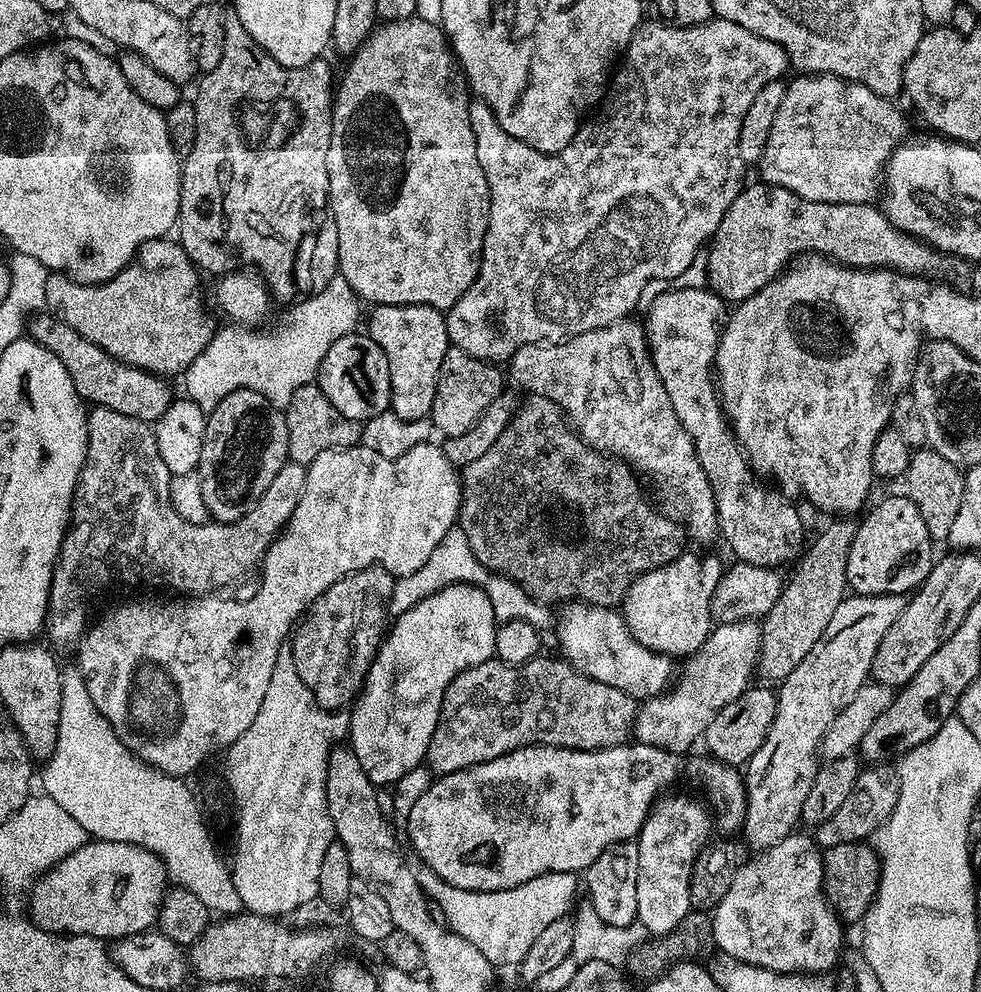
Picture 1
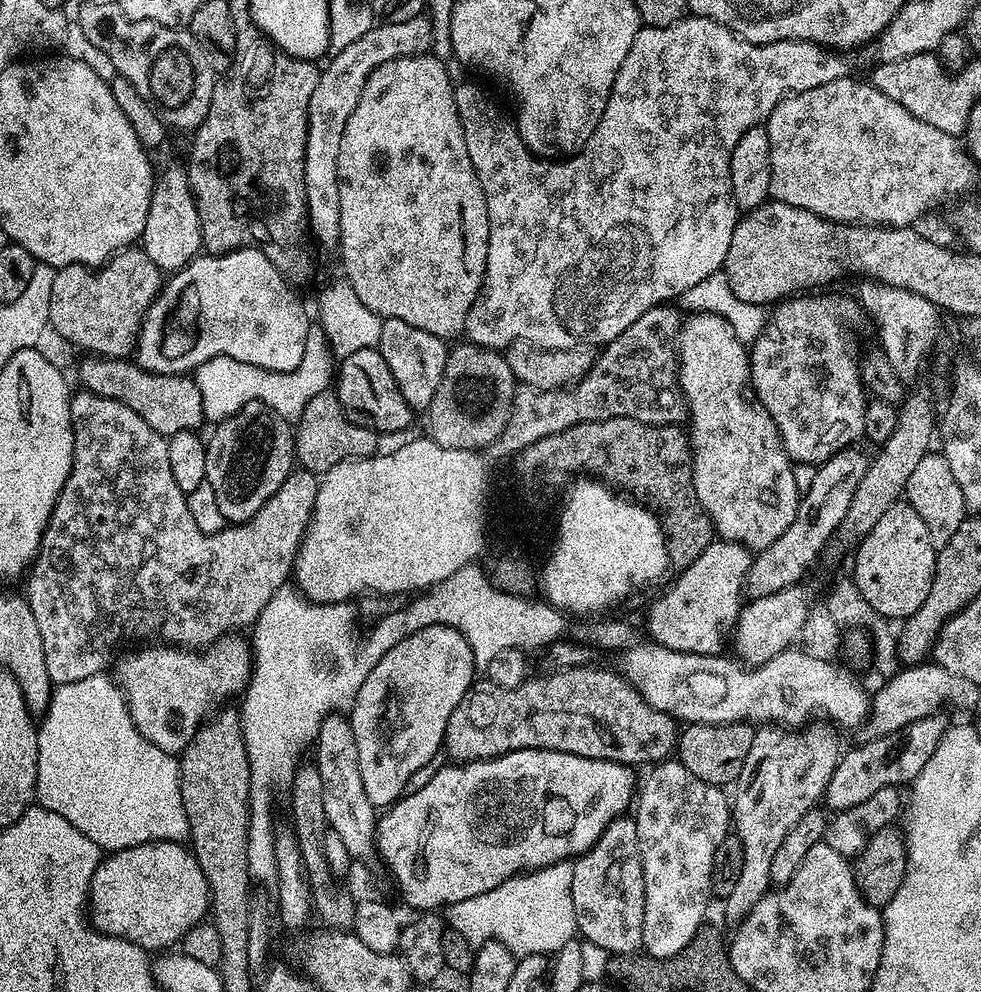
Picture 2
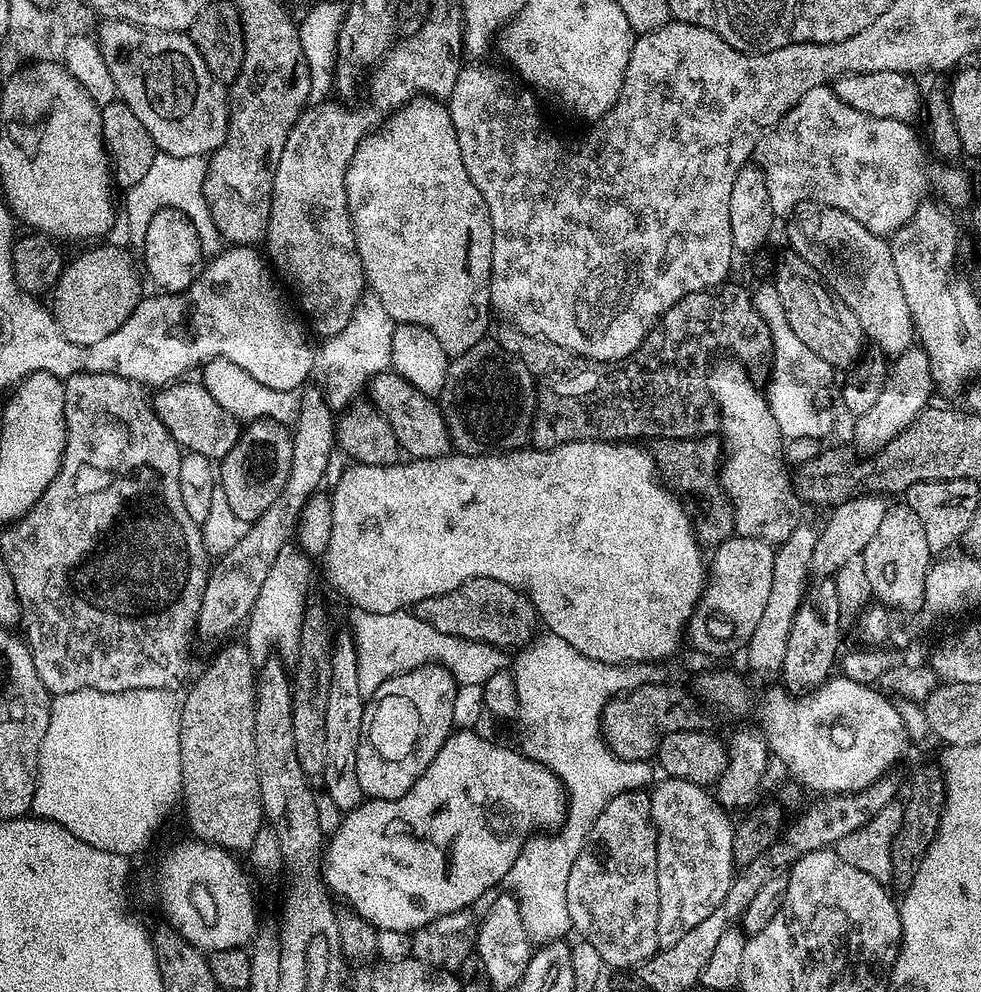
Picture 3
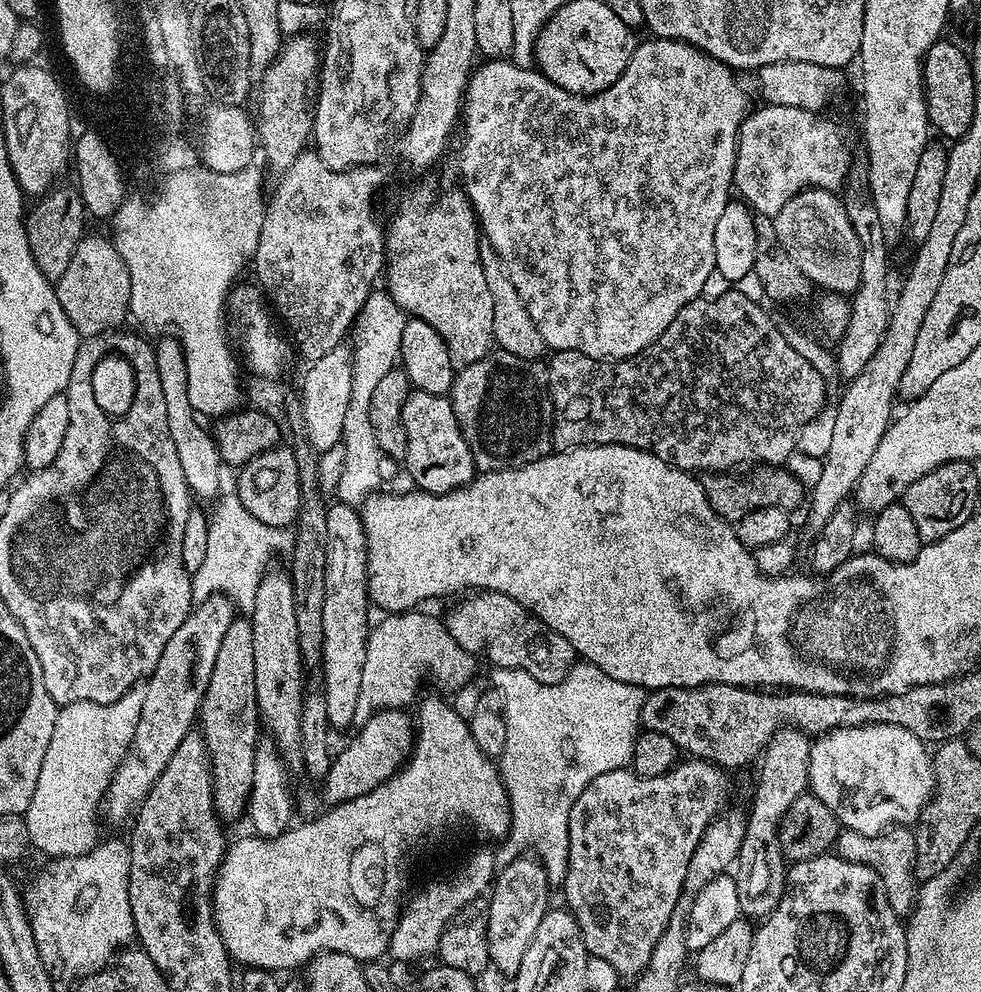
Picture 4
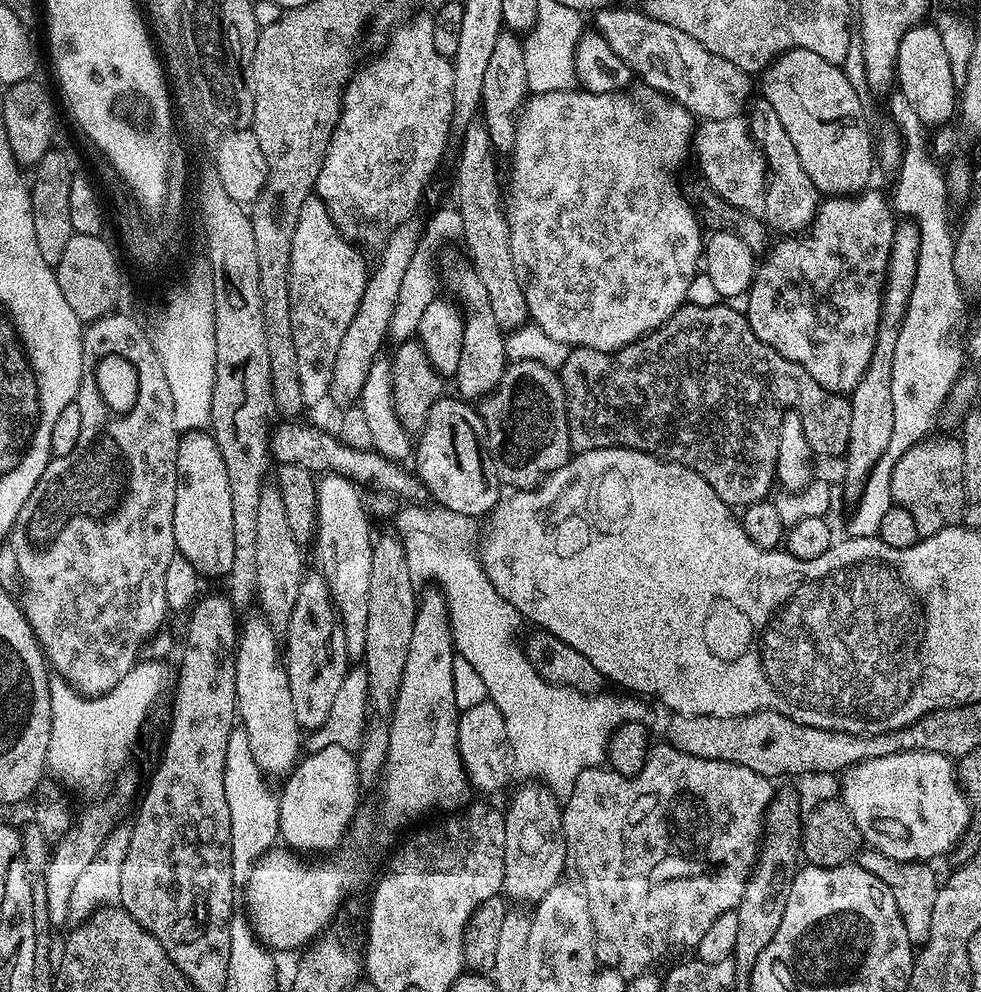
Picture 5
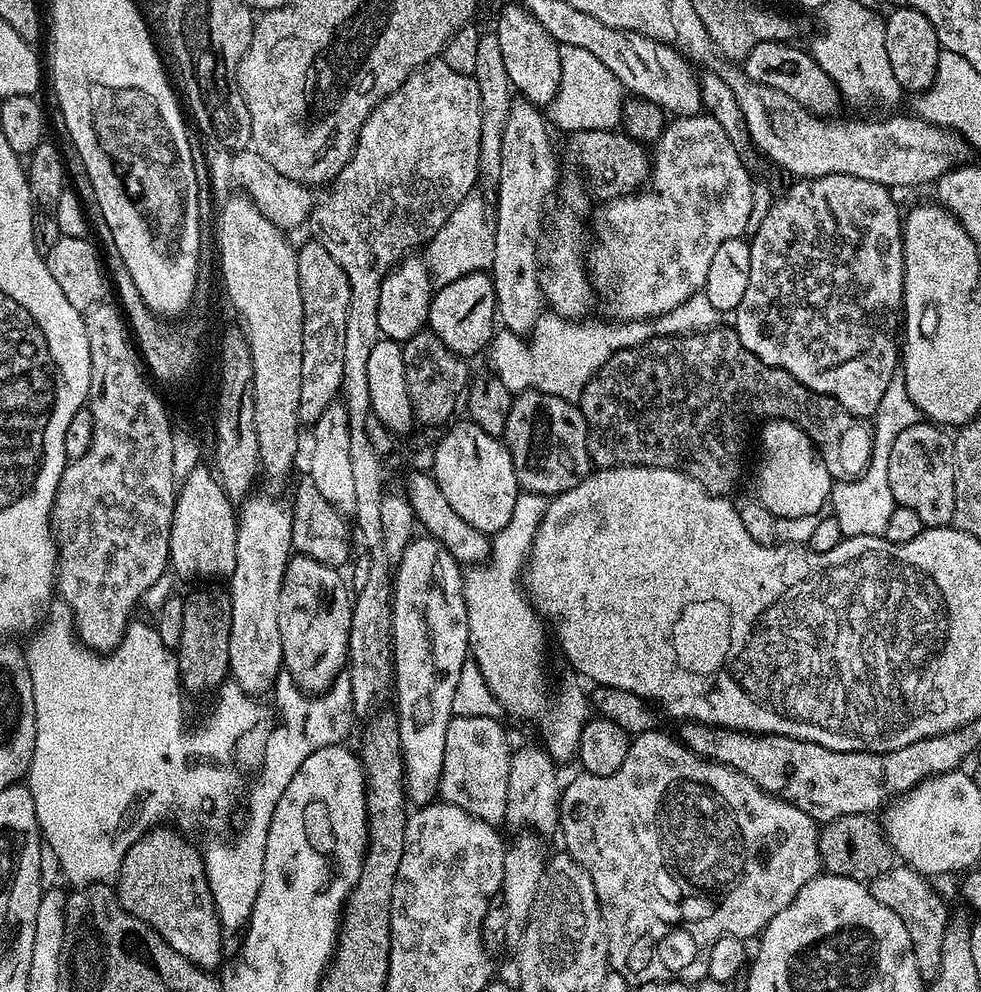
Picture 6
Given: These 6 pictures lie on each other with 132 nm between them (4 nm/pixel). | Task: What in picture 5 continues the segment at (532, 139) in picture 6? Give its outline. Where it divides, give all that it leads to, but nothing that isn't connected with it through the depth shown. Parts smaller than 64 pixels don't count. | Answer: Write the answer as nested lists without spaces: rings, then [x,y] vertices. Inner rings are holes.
[[[503,30],[498,34],[498,42],[491,51],[490,62],[487,63],[482,85],[482,119],[490,134],[490,142],[497,153],[507,153],[516,141],[516,121],[520,115],[524,101],[528,99],[528,83],[526,82],[526,58],[521,39],[513,33]]]

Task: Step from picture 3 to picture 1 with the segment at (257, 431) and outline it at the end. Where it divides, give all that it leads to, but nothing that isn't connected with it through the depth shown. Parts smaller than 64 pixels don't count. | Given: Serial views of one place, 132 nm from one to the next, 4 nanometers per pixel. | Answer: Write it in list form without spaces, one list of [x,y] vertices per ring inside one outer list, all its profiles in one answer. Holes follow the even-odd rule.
[[[239,388],[218,406],[214,406],[212,412],[207,413],[205,422],[205,438],[202,441],[202,454],[200,455],[200,481],[202,482],[202,498],[206,498],[208,515],[213,521],[221,524],[233,524],[240,520],[247,512],[250,511],[266,494],[270,482],[274,482],[274,474],[285,471],[290,456],[290,445],[288,443],[288,421],[289,417],[284,414],[276,414],[272,420],[272,428],[268,425],[268,412],[270,405],[262,394],[258,394],[249,388]]]

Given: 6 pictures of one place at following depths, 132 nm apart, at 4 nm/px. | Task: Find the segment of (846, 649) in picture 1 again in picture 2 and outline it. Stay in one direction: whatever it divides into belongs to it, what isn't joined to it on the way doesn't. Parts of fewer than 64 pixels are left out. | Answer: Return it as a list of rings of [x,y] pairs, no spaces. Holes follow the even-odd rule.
[[[764,726],[759,729],[756,733],[756,737],[754,738],[754,742],[750,746],[750,754],[746,754],[746,766],[742,766],[742,774],[740,775],[739,780],[736,781],[734,785],[734,791],[736,791],[736,800],[734,796],[734,803],[731,805],[730,808],[730,816],[731,819],[734,821],[734,835],[739,838],[739,840],[742,842],[742,874],[738,877],[738,883],[734,885],[734,890],[730,890],[730,894],[726,897],[723,897],[722,904],[724,904],[724,916],[726,919],[729,920],[730,923],[732,923],[732,926],[739,925],[740,921],[743,920],[745,914],[752,909],[753,906],[762,899],[764,896],[764,893],[769,891],[773,887],[772,879],[770,878],[770,866],[774,863],[774,853],[778,851],[778,846],[782,846],[782,838],[786,838],[786,834],[790,834],[790,830],[794,830],[794,826],[798,822],[798,818],[802,818],[802,814],[806,814],[808,811],[810,811],[811,808],[817,807],[823,801],[824,798],[824,791],[826,790],[826,786],[830,782],[830,778],[834,774],[834,770],[836,769],[836,763],[838,763],[839,760],[842,759],[842,747],[840,748],[840,740],[838,737],[835,736],[834,733],[831,732],[833,729],[831,727],[828,728],[810,728],[812,726],[805,727],[803,730],[789,730],[787,727],[784,726]]]

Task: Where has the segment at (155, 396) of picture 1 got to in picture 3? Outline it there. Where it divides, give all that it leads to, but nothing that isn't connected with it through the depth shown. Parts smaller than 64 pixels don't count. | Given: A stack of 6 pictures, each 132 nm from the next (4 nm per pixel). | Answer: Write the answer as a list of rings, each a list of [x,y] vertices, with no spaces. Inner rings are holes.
[[[173,382],[161,387],[156,397],[151,397],[150,403],[156,417],[170,430],[174,442],[181,449],[197,452],[207,456],[209,460],[218,462],[234,448],[242,431],[242,424],[235,416],[228,416],[214,398],[204,389],[203,383],[184,384],[188,382]]]

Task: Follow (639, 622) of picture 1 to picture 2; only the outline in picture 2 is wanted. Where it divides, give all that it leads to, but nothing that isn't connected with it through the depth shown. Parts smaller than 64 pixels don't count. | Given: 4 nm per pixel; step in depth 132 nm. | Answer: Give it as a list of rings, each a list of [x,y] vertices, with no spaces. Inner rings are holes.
[[[723,538],[713,539],[653,602],[648,612],[647,635],[661,648],[703,656],[717,655],[723,649],[720,647],[724,644],[724,627],[735,625],[740,617],[753,559],[753,553],[743,544]]]

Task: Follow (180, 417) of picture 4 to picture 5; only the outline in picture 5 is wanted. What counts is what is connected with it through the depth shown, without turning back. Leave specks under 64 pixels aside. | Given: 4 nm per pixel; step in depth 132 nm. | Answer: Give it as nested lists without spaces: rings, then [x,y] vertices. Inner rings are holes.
[[[207,431],[181,435],[175,460],[174,536],[177,553],[184,556],[201,577],[225,577],[234,564],[234,528],[230,482],[217,442]]]

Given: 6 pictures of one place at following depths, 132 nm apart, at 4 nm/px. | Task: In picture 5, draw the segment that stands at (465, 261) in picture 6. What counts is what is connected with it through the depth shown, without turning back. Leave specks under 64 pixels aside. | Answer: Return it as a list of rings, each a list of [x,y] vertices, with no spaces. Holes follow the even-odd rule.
[[[459,207],[440,208],[433,214],[428,225],[425,223],[422,228],[420,240],[414,250],[410,264],[403,275],[402,286],[399,287],[398,298],[394,304],[393,316],[390,318],[387,335],[393,341],[411,340],[416,336],[418,322],[422,322],[422,314],[426,311],[426,306],[437,299],[436,292],[436,255],[440,252],[443,244],[448,244],[451,240],[459,241],[463,237],[462,214]]]

